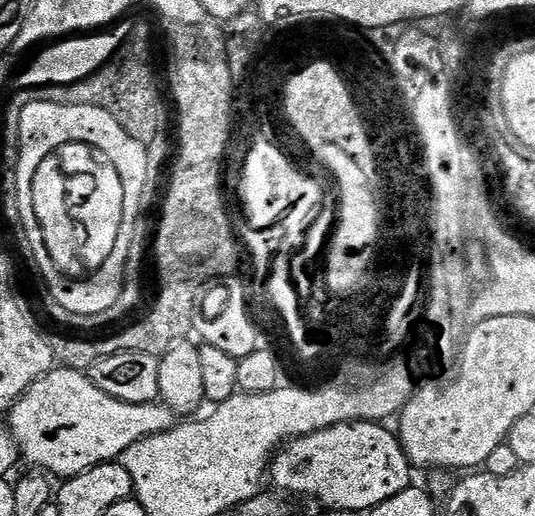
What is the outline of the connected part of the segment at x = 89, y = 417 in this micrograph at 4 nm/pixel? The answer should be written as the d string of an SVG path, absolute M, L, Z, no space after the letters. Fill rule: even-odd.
M56 366L45 376L38 378L16 399L16 404L6 417L6 423L16 443L19 459L23 463L25 460L32 464L28 466L49 477L67 478L82 474L99 464L119 461L120 455L130 446L134 446L134 442L175 428L178 417L165 404L159 402L131 404L118 398L110 398L106 390L98 390L98 386L94 386L91 375Z

